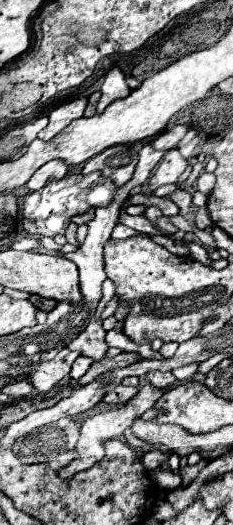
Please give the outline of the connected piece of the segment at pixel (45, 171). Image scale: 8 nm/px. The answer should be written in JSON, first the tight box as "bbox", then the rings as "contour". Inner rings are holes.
{"bbox":[28,160,68,190],"contour":[[[50,160],[50,162],[46,162],[30,180],[28,180],[28,188],[32,188],[32,190],[40,190],[42,186],[46,186],[46,182],[48,180],[52,180],[52,178],[56,178],[56,180],[60,180],[60,178],[64,178],[68,174],[68,166],[66,164],[62,164],[60,160]]]}

